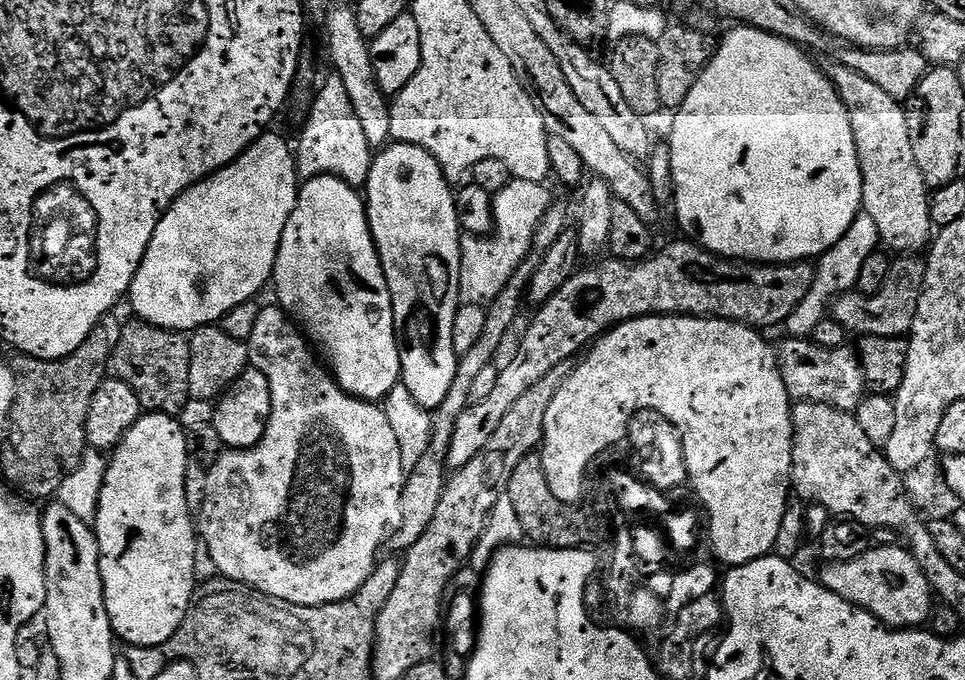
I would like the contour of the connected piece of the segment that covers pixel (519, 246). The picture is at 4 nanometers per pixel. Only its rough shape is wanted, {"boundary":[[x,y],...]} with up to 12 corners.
{"boundary":[[513,178],[494,231],[460,242],[460,298],[487,305],[533,250],[553,203]]}

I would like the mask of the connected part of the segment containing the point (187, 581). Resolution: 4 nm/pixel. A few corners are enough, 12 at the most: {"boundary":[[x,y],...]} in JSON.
{"boundary":[[185,425],[111,449],[94,531],[112,631],[158,646],[198,587]]}

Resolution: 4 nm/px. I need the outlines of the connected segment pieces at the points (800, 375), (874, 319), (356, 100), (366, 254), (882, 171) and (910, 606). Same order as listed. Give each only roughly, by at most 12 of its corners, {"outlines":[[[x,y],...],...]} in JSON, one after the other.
{"outlines":[[[808,338],[775,354],[789,397],[855,413],[860,357]],[[896,258],[878,294],[843,292],[830,318],[853,337],[907,337],[925,265]],[[355,7],[328,12],[334,74],[366,142],[392,140],[389,97],[374,78],[372,50]],[[299,185],[279,307],[343,392],[401,383],[366,200]],[[828,62],[862,170],[862,211],[896,254],[934,236],[905,105]],[[873,546],[818,580],[897,630],[927,625],[934,593],[904,546]]]}

